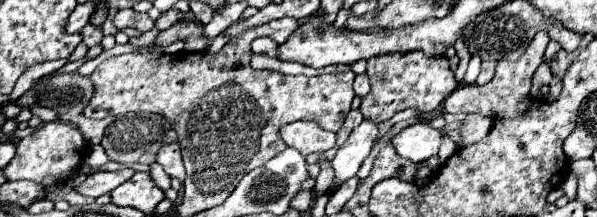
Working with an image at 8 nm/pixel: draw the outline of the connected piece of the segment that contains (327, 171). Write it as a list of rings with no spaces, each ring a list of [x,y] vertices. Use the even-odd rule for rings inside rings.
[[[321,159],[318,164],[320,165],[320,173],[313,189],[314,199],[317,199],[329,189],[334,178],[334,171],[330,162]]]

